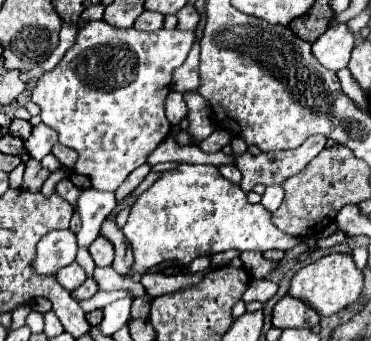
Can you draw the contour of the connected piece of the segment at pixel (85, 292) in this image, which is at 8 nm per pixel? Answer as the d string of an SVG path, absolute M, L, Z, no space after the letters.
M87 278L79 288L75 288L75 292L71 296L75 296L75 300L79 302L79 300L91 298L95 292L97 292L97 282L93 278Z

